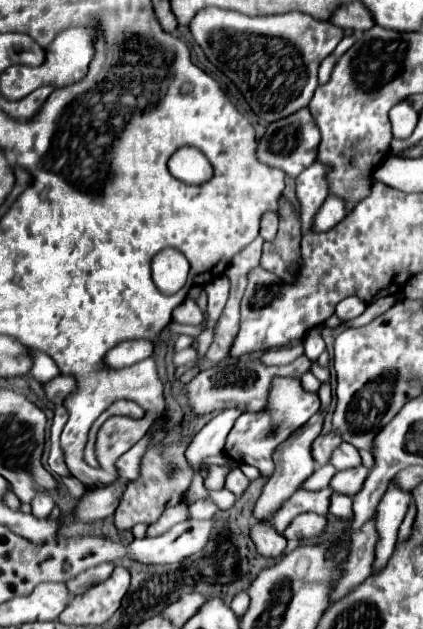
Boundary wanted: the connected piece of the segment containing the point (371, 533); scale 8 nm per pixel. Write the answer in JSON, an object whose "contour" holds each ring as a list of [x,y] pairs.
{"contour":[[[372,516],[360,530],[350,530],[352,538],[352,552],[350,558],[346,558],[344,578],[338,580],[336,588],[332,590],[332,602],[344,596],[350,588],[364,582],[372,570],[376,560],[376,544],[378,544],[378,530],[376,530],[376,516]]]}

